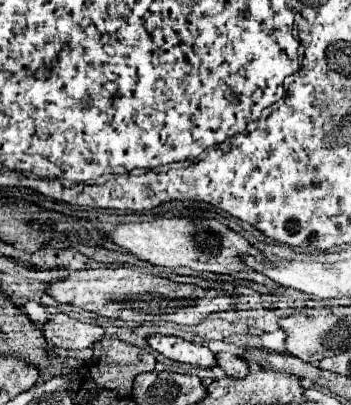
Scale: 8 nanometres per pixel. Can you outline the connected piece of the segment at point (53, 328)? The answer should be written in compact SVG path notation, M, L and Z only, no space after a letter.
M62 312L54 314L48 322L40 324L40 328L44 338L52 342L52 346L72 348L72 350L88 348L104 336L104 328L94 324L84 324Z

